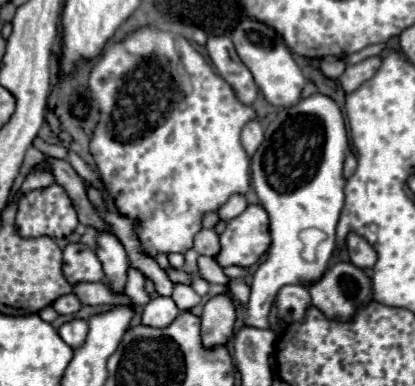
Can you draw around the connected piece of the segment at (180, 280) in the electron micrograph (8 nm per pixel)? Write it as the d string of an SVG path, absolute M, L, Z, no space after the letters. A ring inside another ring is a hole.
M168 268L166 274L172 284L192 284L192 280L194 280L190 274L186 274L184 270L176 270L176 268Z

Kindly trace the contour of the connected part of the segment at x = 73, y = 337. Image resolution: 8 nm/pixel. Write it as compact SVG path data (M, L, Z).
M72 320L72 322L66 322L66 324L60 326L58 334L60 334L60 338L62 338L72 350L76 350L76 348L80 348L80 346L84 344L84 340L86 340L88 322L86 322L86 320Z

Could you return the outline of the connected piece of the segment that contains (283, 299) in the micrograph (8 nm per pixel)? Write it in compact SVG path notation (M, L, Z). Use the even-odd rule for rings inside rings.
M284 286L278 296L276 296L276 306L278 306L278 316L286 322L292 324L296 320L304 318L304 312L310 304L310 294L304 286Z

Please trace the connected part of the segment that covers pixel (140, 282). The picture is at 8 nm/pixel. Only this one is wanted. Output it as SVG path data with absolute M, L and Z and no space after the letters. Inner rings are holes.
M134 268L128 270L128 282L126 282L124 294L130 296L132 302L136 302L136 304L146 304L150 300L150 296L144 290L144 274L142 272L138 272Z

